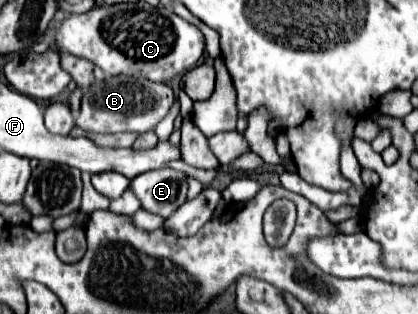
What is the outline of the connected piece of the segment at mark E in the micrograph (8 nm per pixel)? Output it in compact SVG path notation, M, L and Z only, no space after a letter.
M172 168L148 170L132 180L132 190L140 198L142 208L168 218L186 202L188 176Z

